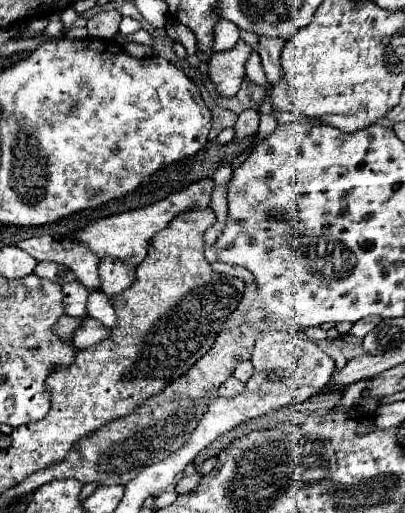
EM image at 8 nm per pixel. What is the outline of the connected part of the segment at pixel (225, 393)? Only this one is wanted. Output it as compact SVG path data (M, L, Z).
M230 377L222 387L220 387L220 395L222 397L234 397L234 395L238 395L240 391L242 391L242 383L238 381L238 379L234 379L234 377Z

